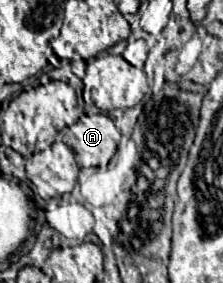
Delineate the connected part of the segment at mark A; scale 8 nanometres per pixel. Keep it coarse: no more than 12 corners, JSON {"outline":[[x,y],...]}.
{"outline":[[81,114],[65,142],[81,168],[107,166],[121,132],[105,114]]}

